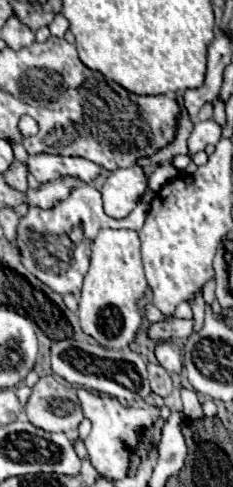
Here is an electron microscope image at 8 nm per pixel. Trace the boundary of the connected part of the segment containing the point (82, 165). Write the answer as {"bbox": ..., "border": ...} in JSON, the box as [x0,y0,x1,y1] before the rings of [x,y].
{"bbox":[28,155,102,183],"border":[[[62,155],[28,157],[28,169],[38,183],[48,183],[60,177],[76,177],[84,183],[92,183],[102,173],[102,167],[88,159],[62,157]]]}

